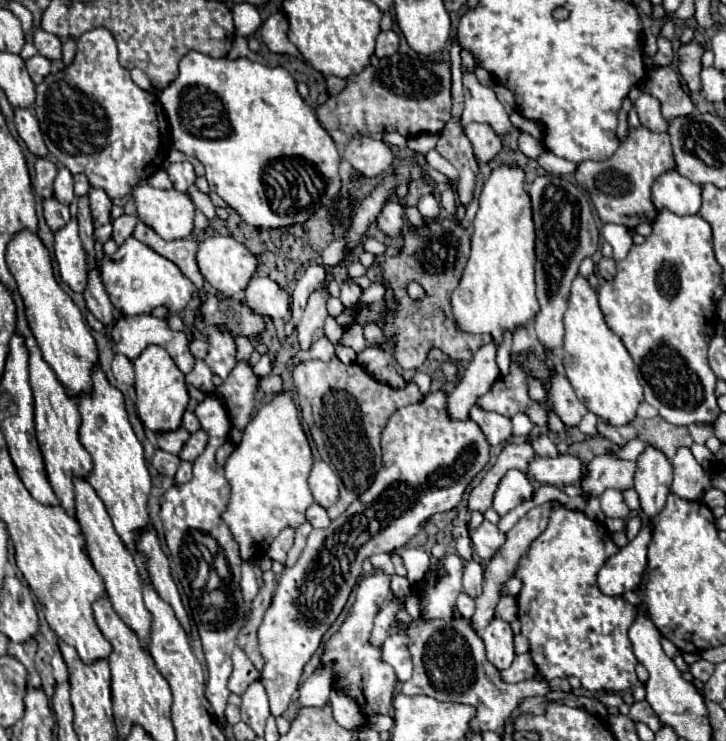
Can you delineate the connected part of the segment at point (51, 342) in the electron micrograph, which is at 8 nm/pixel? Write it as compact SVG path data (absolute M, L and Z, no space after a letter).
M23 229L15 233L13 239L7 243L5 259L7 265L11 265L9 271L23 299L29 329L37 341L37 347L43 353L45 363L53 369L59 383L67 389L69 397L79 397L81 393L89 393L93 387L91 373L93 367L99 363L97 345L93 335L89 333L87 323L83 321L79 307L55 281L49 251L33 231Z

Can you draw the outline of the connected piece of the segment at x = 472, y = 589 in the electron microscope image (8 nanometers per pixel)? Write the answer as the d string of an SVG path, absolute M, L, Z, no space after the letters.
M469 561L463 573L463 591L475 599L481 595L481 585L483 585L483 569L479 563Z

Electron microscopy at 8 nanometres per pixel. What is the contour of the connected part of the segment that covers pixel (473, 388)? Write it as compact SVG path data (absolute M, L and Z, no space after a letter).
M497 343L481 345L475 353L471 363L465 369L465 375L455 385L455 389L447 395L447 413L453 421L467 421L469 411L475 405L481 393L487 393L493 381L501 375L497 363Z

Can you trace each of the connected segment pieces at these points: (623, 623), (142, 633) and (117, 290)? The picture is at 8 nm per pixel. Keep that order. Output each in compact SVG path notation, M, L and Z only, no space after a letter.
M561 507L551 513L547 529L519 559L513 573L513 577L517 577L523 585L517 595L517 617L521 621L521 635L525 635L529 641L529 655L537 675L545 679L577 677L589 691L629 691L639 683L635 675L637 659L627 635L637 617L637 607L625 601L622 596L603 595L597 587L599 569L617 551L619 547L613 543L605 525L587 519L581 511L569 511Z
M83 479L75 481L75 511L77 511L77 521L81 525L85 541L87 541L89 557L93 561L95 571L101 575L101 579L105 583L105 591L107 591L107 595L109 595L109 599L113 603L113 609L137 633L137 637L141 639L143 647L149 649L151 617L149 617L149 611L143 605L141 577L139 577L139 571L137 571L135 563L133 563L133 555L129 553L129 549L125 549L123 541L115 533L115 527L113 527L113 523L111 523L111 519L109 519L109 515L105 511L103 501L97 497L95 489Z
M129 237L123 245L119 245L113 255L105 255L101 271L111 303L127 317L151 313L159 305L167 307L171 313L179 313L187 307L195 293L195 285L181 273L181 269L173 261L155 253L135 237Z

